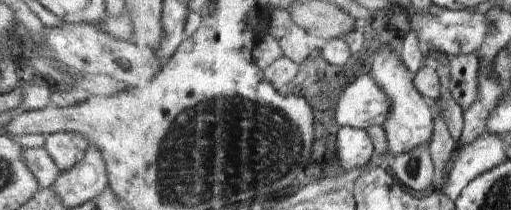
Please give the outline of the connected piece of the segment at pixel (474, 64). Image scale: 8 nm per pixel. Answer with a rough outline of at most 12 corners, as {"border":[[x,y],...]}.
{"border":[[479,53],[450,58],[452,96],[468,111],[482,95]]}

